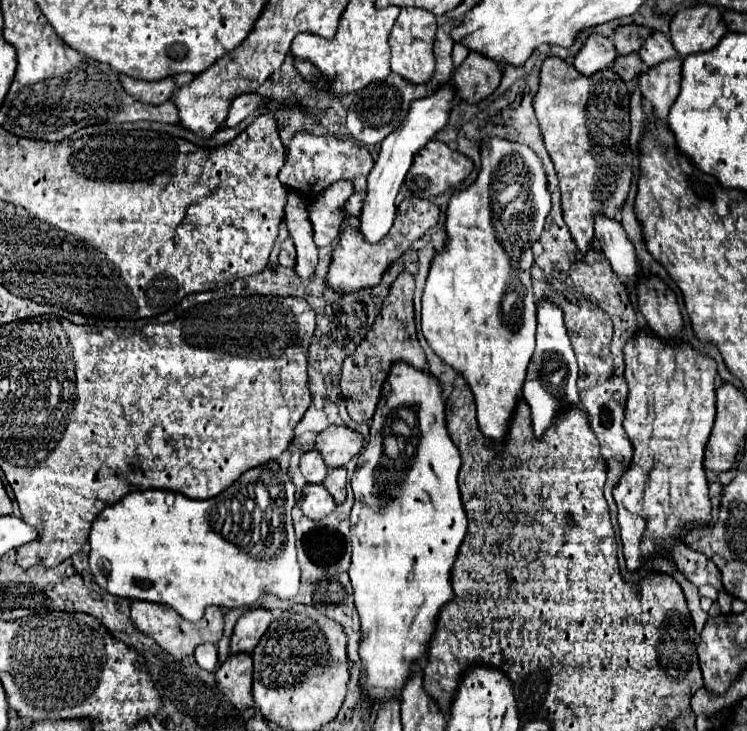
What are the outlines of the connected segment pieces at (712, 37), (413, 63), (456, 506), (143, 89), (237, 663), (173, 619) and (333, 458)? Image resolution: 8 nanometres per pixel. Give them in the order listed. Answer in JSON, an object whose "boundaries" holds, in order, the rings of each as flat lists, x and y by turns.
{"boundaries":[[[695,4,673,16,669,38,679,56,685,58,689,54,715,48,725,32,727,26,717,6]],[[403,8,389,36,391,46,391,72,399,74,411,84,429,84,435,72,433,42,435,42,437,18,421,8]],[[395,362,383,386,389,388,389,392,383,402,379,402,371,418,371,440,359,456,351,478,355,504,351,510,353,558,349,578,361,618,359,656,373,702,399,696,405,680,409,678,411,664,423,662,439,608,453,598,449,572,459,544,467,534,467,516,457,486,461,456,447,432,445,400,441,396,439,378,429,372,415,370,407,362]],[[119,76,119,82,123,84,129,96,145,104,163,104,165,100,171,98,169,94,173,94,175,90,175,84,171,78,163,78,157,82,145,82,145,80,133,80,129,76]],[[229,654,229,658,215,672,219,690,237,708,253,706,251,674,253,674,251,654]],[[131,602,131,622,135,628,139,628,139,632,143,632,145,636,151,636,175,660,183,660,191,656,199,644,205,644,205,642,217,644,223,636,223,612,217,606,209,606,203,618,193,624,189,620,183,620,169,606,155,604,155,602]],[[329,426,317,434,315,450,323,456,327,468,345,466,363,448,363,436,347,426]]]}

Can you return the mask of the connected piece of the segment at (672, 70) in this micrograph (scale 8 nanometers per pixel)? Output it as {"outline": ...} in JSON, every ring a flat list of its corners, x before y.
{"outline":[[681,58,665,60,653,68,647,68,639,76,643,98,653,106,653,114,661,120,667,118,681,88]]}

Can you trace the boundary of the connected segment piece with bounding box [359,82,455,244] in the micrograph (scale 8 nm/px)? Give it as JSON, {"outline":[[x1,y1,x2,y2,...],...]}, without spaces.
{"outline":[[451,82,441,84,435,92,427,94,425,98,413,100,409,106,409,114,405,116,405,122,401,122,401,126,397,130,393,130,381,142,381,150,379,150,379,156,375,160,375,166,367,176,367,196,365,196,361,216,359,216,359,228,361,228,365,242,377,244,391,230,391,226,395,222,395,214,397,214,395,196,403,184,407,170,411,168,413,156,419,148,423,148,429,140,435,138,435,134,439,134,447,126,453,100,455,100,455,92,453,92]]}

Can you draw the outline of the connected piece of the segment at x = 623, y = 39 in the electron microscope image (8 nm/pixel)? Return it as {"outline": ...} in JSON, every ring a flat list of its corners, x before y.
{"outline":[[629,24,629,26,617,26,611,40,617,48,617,54,629,54,629,52,637,52,649,34,651,34,649,28]]}

